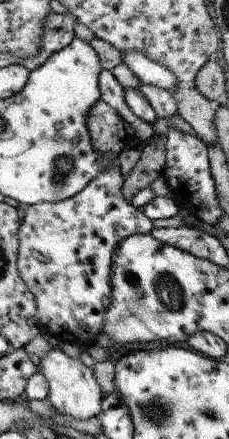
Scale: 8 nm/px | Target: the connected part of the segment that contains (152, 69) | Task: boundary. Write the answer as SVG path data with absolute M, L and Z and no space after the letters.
M136 50L120 52L120 60L122 60L121 64L124 64L138 78L140 85L156 86L169 93L180 86L176 76L170 70L166 70L154 60L148 60L142 52L136 52Z

